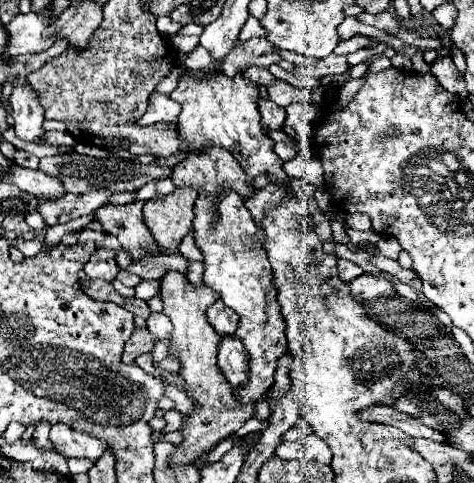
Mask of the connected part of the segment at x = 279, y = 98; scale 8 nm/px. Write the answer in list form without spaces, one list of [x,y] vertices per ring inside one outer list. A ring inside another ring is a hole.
[[[275,81],[273,87],[267,89],[269,93],[269,99],[273,103],[277,103],[279,107],[287,107],[291,103],[297,103],[297,101],[303,101],[303,103],[313,103],[315,101],[315,93],[313,91],[307,91],[307,89],[299,89],[299,87],[293,87],[285,81]]]

